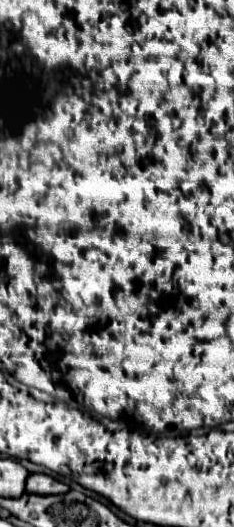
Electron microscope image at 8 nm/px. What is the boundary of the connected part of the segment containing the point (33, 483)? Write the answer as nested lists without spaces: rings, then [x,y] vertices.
[[[31,474],[27,478],[27,492],[45,494],[45,496],[49,496],[49,494],[65,494],[65,492],[69,492],[69,486],[55,480],[55,478],[51,478],[51,476],[47,476],[47,474]]]

